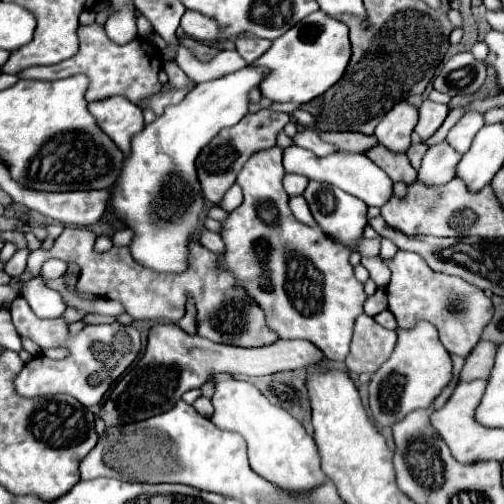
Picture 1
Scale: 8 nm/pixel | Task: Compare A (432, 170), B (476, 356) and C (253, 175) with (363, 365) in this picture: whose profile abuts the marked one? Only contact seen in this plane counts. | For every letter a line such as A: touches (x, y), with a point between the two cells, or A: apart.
A: apart
B: apart
C: touches (351, 337)

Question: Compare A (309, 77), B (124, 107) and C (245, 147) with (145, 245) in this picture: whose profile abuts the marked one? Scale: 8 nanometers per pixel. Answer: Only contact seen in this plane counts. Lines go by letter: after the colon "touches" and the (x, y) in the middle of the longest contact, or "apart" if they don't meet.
A: touches (263, 68)
B: touches (131, 139)
C: touches (201, 151)

